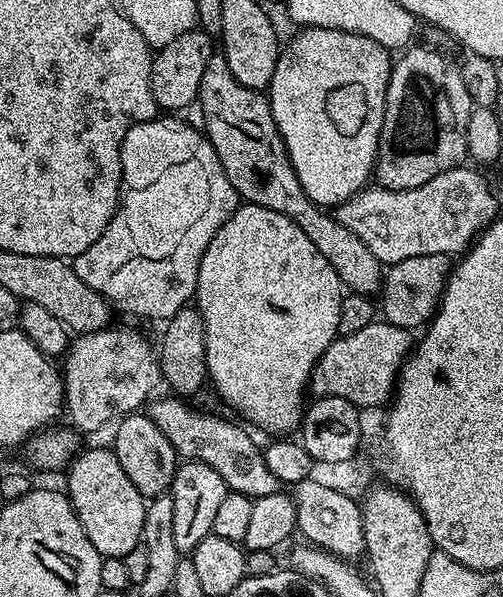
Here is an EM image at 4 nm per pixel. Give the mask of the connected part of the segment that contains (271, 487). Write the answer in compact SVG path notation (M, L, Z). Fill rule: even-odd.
M168 394L162 400L154 399L148 405L147 415L149 419L163 430L163 434L171 442L171 446L177 452L178 457L185 460L198 460L213 470L218 471L223 478L226 489L230 492L238 492L250 498L266 496L278 491L279 482L271 470L267 470L265 453L262 445L256 444L249 437L250 429L240 423L232 424L221 416L208 416L205 412L196 412L192 403ZM153 404L153 405L152 405ZM245 427L245 428L240 428Z

